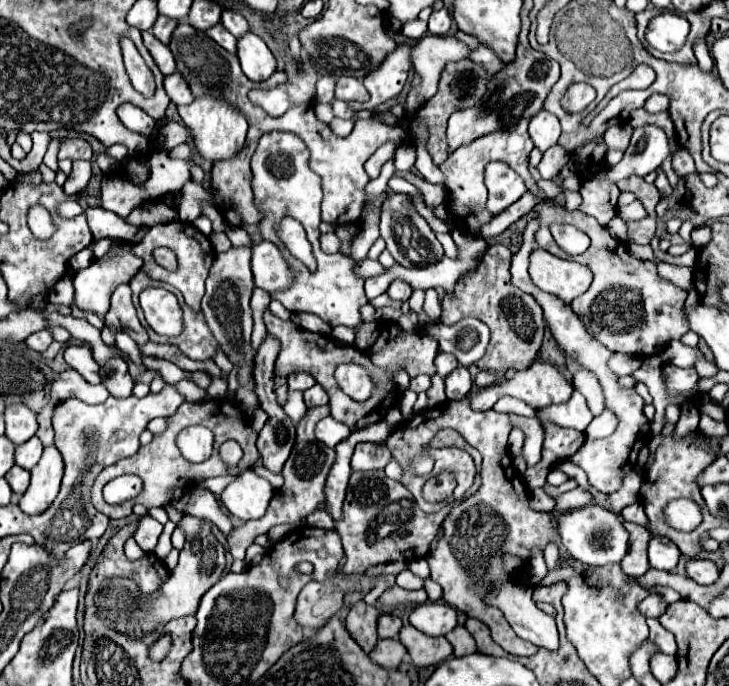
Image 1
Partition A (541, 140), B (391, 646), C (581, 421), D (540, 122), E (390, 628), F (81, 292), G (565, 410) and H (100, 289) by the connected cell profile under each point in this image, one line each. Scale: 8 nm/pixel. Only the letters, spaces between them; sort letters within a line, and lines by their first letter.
A D
B
C G
E
F H

